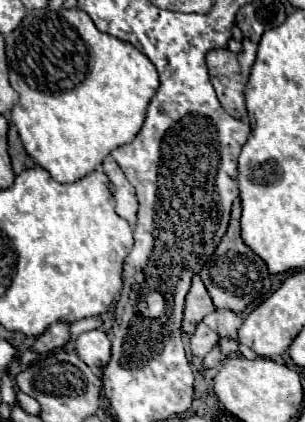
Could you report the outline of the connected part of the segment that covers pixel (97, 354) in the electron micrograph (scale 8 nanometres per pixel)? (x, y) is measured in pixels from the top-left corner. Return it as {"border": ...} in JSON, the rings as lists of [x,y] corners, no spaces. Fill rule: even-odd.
{"border":[[[89,330],[83,332],[77,340],[75,340],[75,348],[79,358],[87,364],[87,366],[105,366],[111,358],[111,340],[103,330]]]}

